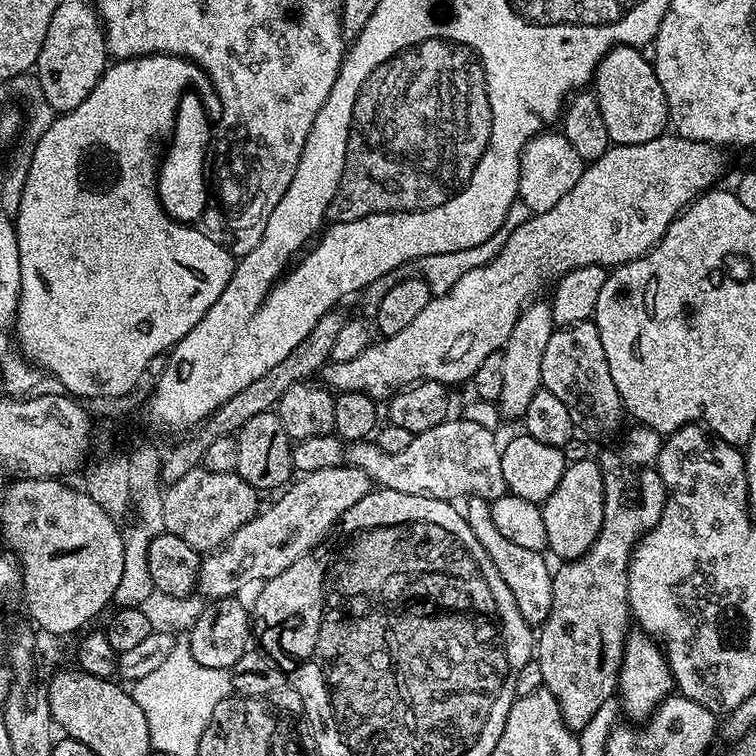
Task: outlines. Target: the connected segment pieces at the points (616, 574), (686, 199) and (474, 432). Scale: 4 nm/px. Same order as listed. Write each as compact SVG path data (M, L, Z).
M619 451L602 453L598 456L598 463L602 470L604 491L602 530L598 530L598 538L594 538L586 554L582 554L577 560L561 563L560 569L555 569L552 578L554 602L534 644L534 659L538 666L542 666L544 687L550 694L554 694L566 726L577 734L589 725L590 718L594 718L594 714L607 700L617 695L624 642L630 631L628 564L632 560L636 543L660 521L664 504L668 501L668 491L655 467L636 467L629 464Z
M665 134L654 138L650 142L638 142L637 144L617 144L609 146L606 154L602 154L602 158L591 161L585 167L582 178L578 178L578 183L571 188L566 195L559 200L555 206L550 206L550 210L545 212L537 212L533 214L528 221L523 222L509 234L505 246L501 252L497 254L492 261L486 262L485 265L480 265L474 270L470 270L468 274L463 274L462 278L454 284L448 293L441 296L433 295L432 300L426 306L426 310L422 310L422 314L418 314L418 318L414 318L414 322L410 322L410 326L406 326L406 330L402 330L393 336L383 337L379 342L369 343L366 350L362 350L362 354L358 354L358 358L350 358L346 362L332 362L323 369L323 383L329 389L335 390L337 393L342 392L361 392L372 397L377 402L387 401L389 398L396 395L397 392L404 391L405 388L413 384L421 384L423 380L433 380L445 386L453 386L452 384L460 384L471 381L473 374L478 370L478 366L482 366L485 358L490 358L490 354L501 351L504 345L508 343L510 338L510 330L514 330L514 322L518 322L521 312L537 299L536 296L540 292L540 287L549 280L555 282L561 276L566 275L570 270L581 268L582 266L600 265L605 270L611 270L617 264L626 264L629 260L636 260L639 256L651 250L651 248L660 241L666 234L666 230L674 222L674 218L679 216L701 192L707 192L713 187L712 184L724 172L724 156L719 147L715 144L707 144L706 142L698 142L697 140L687 140L675 134Z
M449 418L443 420L425 432L413 435L410 446L406 450L397 452L383 452L375 442L352 442L346 448L346 460L351 467L366 470L366 474L379 487L398 490L402 494L418 494L419 496L436 496L439 500L455 501L455 496L467 498L480 496L483 500L494 501L499 496L508 492L506 482L502 478L502 458L500 457L501 445L496 444L497 433L485 426L478 426L476 422L463 418Z

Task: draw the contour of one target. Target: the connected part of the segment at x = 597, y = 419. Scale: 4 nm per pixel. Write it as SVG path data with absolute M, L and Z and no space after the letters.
M583 320L569 328L556 328L553 331L546 350L542 350L540 382L543 388L550 390L550 394L555 394L566 405L573 425L585 437L608 436L618 431L620 423L626 420L618 386L614 386L610 366L606 366L606 350L602 350L598 326L592 320Z

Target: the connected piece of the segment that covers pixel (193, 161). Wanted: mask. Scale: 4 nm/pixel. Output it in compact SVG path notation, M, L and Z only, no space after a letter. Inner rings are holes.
M189 90L179 100L176 111L176 124L170 137L170 146L166 148L157 171L159 200L168 216L180 223L195 223L204 212L210 196L210 186L206 184L204 170L206 156L212 136L212 121L208 116L207 105L195 92Z

